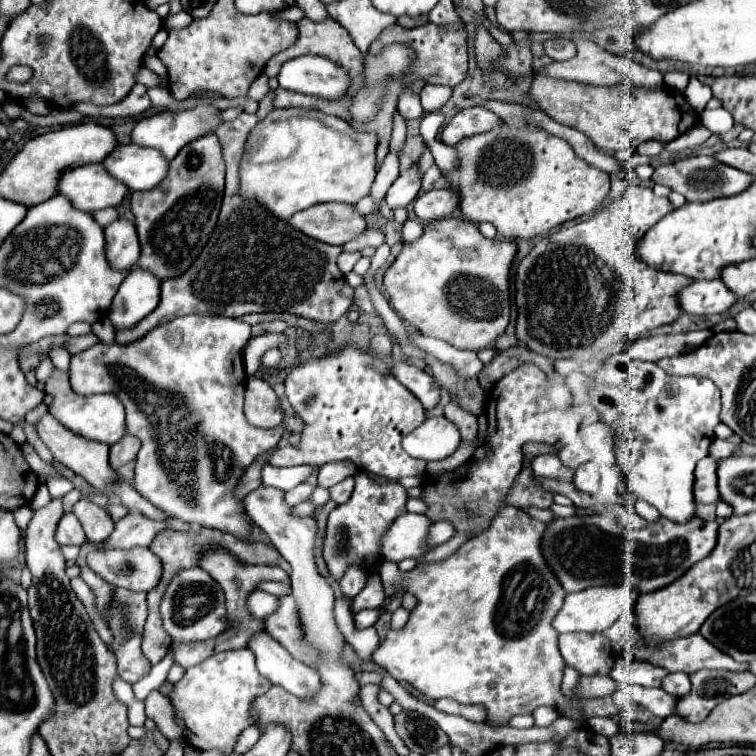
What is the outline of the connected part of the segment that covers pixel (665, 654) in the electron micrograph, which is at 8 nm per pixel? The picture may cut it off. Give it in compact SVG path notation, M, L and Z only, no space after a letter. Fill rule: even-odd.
M699 633L687 639L665 643L665 647L661 651L655 649L655 653L649 649L649 663L655 663L667 671L683 671L687 675L701 669L727 669L735 673L749 671L747 663L733 661L727 653L715 649Z

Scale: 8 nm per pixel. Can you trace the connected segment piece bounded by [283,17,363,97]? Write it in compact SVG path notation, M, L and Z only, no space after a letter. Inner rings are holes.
M303 17L301 21L297 21L297 29L299 29L299 37L295 41L295 45L291 45L289 49L283 51L283 59L291 59L291 57L301 57L301 55L319 55L319 57L329 57L331 61L339 63L343 69L347 69L350 79L349 96L358 89L363 87L363 55L357 49L357 45L353 43L351 35L347 33L347 29L343 29L343 25L339 25L337 21L333 21L331 17L327 17L325 21L311 21L307 17Z

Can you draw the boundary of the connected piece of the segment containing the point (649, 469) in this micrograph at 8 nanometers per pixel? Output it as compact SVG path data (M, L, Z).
M617 353L603 361L595 371L589 385L589 403L599 413L599 421L615 431L615 455L617 465L629 479L629 489L637 499L643 499L657 507L657 511L675 521L685 523L695 513L693 501L693 469L699 459L709 453L709 445L715 439L715 425L719 423L721 393L715 383L701 377L671 377L663 373L655 363L633 361L629 353Z

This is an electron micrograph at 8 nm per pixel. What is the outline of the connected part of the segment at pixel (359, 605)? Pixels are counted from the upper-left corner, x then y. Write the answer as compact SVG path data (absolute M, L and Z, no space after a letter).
M369 575L365 589L353 599L353 611L357 613L357 611L363 611L367 607L377 609L377 607L381 607L383 599L385 599L385 593L383 593L379 575Z

